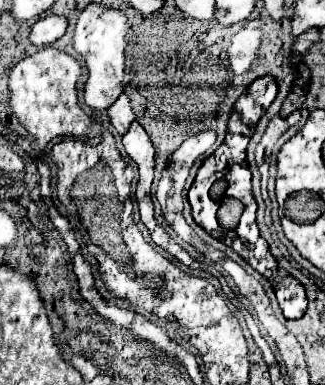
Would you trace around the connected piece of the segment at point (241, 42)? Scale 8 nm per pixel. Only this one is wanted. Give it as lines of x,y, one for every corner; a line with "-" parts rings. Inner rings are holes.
249,20
233,38
227,48
229,64
233,74
243,74
249,70
261,44
261,22

